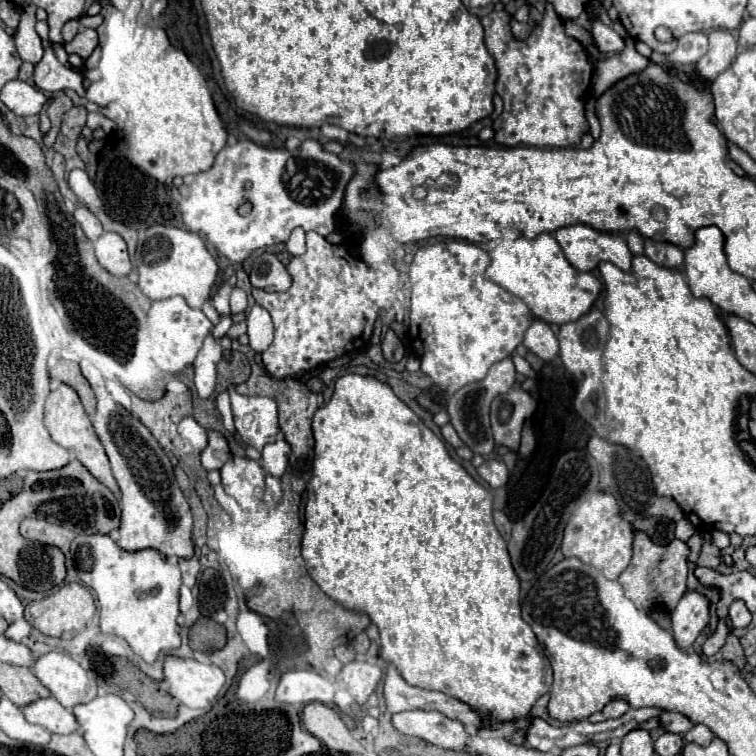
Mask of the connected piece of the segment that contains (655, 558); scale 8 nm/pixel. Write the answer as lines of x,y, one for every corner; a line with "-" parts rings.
635,530
635,540
633,540
633,558
629,566
623,570
619,576
619,584
625,590
625,596
643,612
653,614
653,612
671,612
681,596
687,592
687,556
689,556
689,546
683,540
671,540
667,546
655,544
645,532

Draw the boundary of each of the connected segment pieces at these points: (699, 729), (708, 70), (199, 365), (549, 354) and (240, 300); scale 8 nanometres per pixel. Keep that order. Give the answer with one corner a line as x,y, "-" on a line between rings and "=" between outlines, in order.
695,724
687,734
683,734
683,738
685,738
685,742
693,742
693,744
699,744
699,746
707,746
715,736
713,736
713,732
707,726
=
713,30
709,32
709,50
697,62
697,72
707,80
715,80
727,66
731,66
737,56
737,40
729,30
=
209,334
203,342
203,348
199,350
193,368
195,368
195,388
199,392
201,398
209,398
215,390
215,366
223,356
223,348
219,344
219,340
213,338
213,334
=
533,320
533,324
527,328
525,338
523,338
523,346
527,350
531,350
533,354
537,354
541,360
549,362
557,356
559,352
559,342
551,330
551,326
543,320
=
235,286
233,292
231,292
231,312
233,314
245,312
245,308
247,308
247,294
245,294
244,290

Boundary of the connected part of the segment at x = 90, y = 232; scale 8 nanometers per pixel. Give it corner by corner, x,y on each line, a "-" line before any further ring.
75,206
75,212
73,212
75,220
81,224
83,232
87,234
89,240
97,240
101,234
103,234
103,228
101,228
101,222
99,218
85,206

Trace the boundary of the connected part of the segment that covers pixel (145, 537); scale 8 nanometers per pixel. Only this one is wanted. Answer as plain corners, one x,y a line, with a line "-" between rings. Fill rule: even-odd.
81,362
81,370
97,396
93,428
109,456
113,476
121,488
121,526
117,544
123,550
155,548
167,558
191,558
193,518
189,504
175,480
173,466
167,454
153,438
153,434
143,426
143,422
111,398
101,372
91,362

